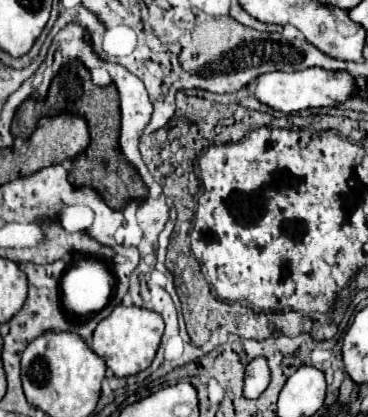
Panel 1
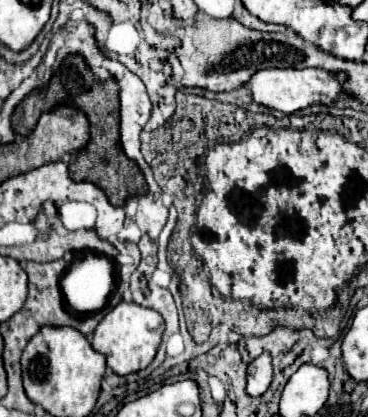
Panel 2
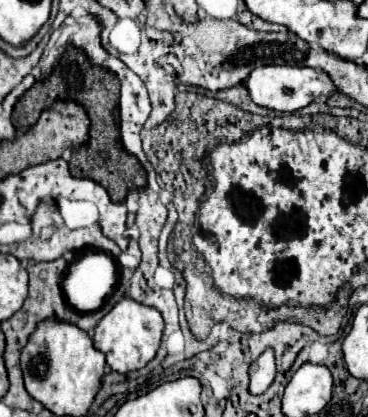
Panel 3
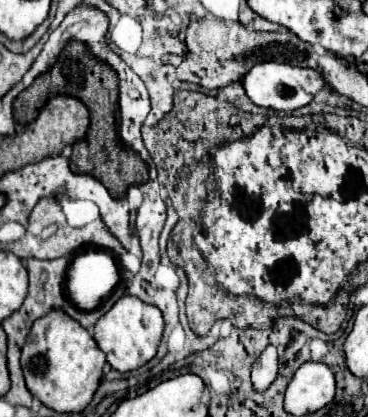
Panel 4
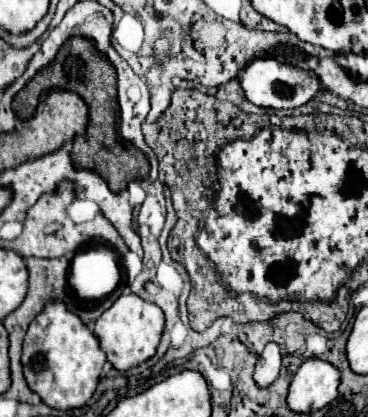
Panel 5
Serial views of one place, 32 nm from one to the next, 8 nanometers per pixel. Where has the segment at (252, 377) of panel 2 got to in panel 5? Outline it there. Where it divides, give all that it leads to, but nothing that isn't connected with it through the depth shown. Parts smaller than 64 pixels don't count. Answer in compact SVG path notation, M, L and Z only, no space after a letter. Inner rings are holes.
M266 344L264 352L260 354L256 366L254 366L254 382L260 388L270 386L278 374L280 374L280 366L282 366L282 356L280 356L280 348L276 344Z

